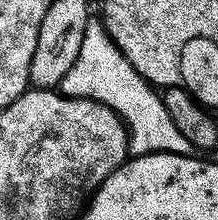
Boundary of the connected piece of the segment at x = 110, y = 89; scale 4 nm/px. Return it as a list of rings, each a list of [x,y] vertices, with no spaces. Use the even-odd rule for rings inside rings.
[[[92,17],[88,21],[88,29],[84,29],[84,41],[80,41],[80,57],[76,57],[76,65],[68,69],[68,77],[64,77],[60,88],[61,94],[71,95],[74,99],[91,99],[111,107],[126,125],[126,133],[130,136],[131,156],[151,155],[157,151],[167,151],[177,155],[194,155],[195,147],[188,137],[176,129],[168,109],[164,109],[161,94],[120,53],[120,49],[110,39],[106,26],[101,18]]]

